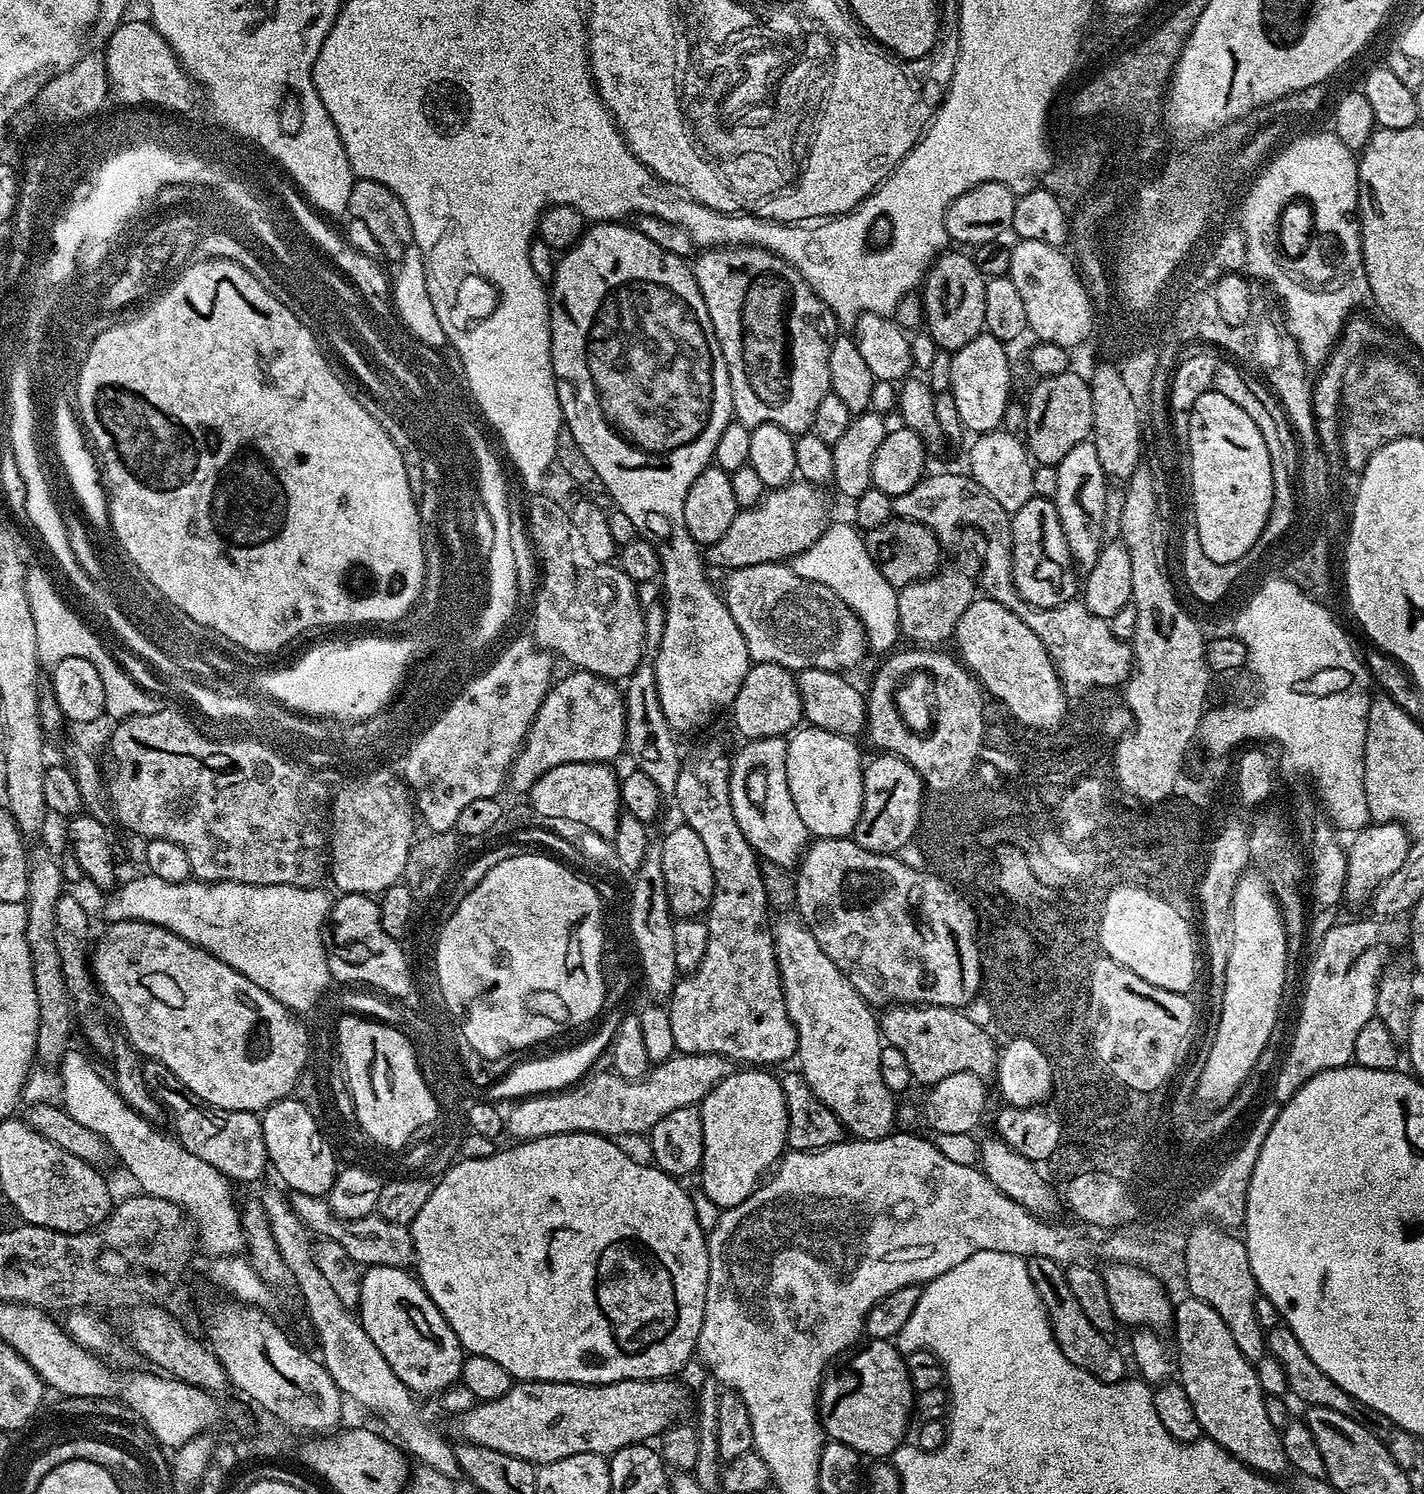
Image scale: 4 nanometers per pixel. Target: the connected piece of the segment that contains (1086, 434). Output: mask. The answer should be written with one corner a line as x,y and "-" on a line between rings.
1069,370
1062,374
1045,376
1035,381
1032,393
1028,396
1028,417
1024,420
1024,428
1028,431
1026,435
1026,447
1028,455
1032,457
1037,465
1060,464
1074,446
1089,439
1092,435
1092,386
1087,379
1084,380
1075,370

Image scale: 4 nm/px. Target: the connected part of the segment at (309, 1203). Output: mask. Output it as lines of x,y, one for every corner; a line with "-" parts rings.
292,1192
290,1203
294,1214
308,1227
309,1232
325,1240
336,1240
350,1254
350,1258
365,1269
378,1266
407,1269
413,1263
412,1234
407,1224
395,1224
378,1214
357,1220
341,1220
332,1213
332,1207
323,1196

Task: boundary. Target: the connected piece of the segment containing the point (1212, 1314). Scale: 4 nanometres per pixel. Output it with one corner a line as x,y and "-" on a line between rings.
1191,1298
1181,1300
1174,1308
1174,1329
1176,1328
1176,1348
1174,1344
1174,1364
1178,1369
1178,1382
1194,1406
1194,1415
1198,1417
1201,1433
1218,1446
1222,1446
1236,1460
1241,1460
1253,1472
1261,1476
1277,1478
1289,1471
1288,1459
1282,1450
1281,1429
1276,1428
1266,1418
1265,1394
1258,1382
1258,1374
1253,1361
1248,1360
1234,1343
1230,1335
1230,1326
1218,1318
1218,1310
1206,1306
1206,1302

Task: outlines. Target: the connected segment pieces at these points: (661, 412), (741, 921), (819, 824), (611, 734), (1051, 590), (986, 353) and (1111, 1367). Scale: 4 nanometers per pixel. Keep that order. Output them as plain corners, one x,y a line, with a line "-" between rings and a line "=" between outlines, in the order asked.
596,222
585,227
583,235
571,248
559,257
556,264
556,275
550,281
550,307
548,309
548,325
552,335
552,373
556,379
556,393
560,403
560,415
563,423
574,434
574,442
586,454
586,462
594,466
598,478
602,478
604,491
615,507
630,522
634,522
637,533
646,538
654,546
656,556
660,559
659,579
664,579
664,633
660,643
660,651
654,661
656,665
656,681
658,682
658,702
662,702
662,714
666,714
666,722
677,734
692,732
699,724
708,724
720,711
731,709
734,698
742,686
750,667
748,643
742,638
742,630
738,630
738,622
730,614
727,603
721,593
712,588
700,588
704,584
704,568
706,560
702,555
701,545
690,538
684,525
684,507
686,494
690,494
690,486
694,486
694,478
702,474
704,468
713,463
712,455
718,446
718,438
722,438
722,430
733,419
732,391
726,358
720,349
718,338
714,334
714,322
710,322
710,314
706,314
706,302
702,302
702,294
698,290
698,282
694,278
689,261
683,256
675,256
646,238
635,226
624,222
=
708,744
705,748
700,748
697,752
692,752
683,757
680,773
678,774
678,786
674,797
675,807
682,810
684,815
683,823
689,824
702,838
706,846
706,855
710,858
710,870
714,870
714,894
712,895
712,905
708,907
706,919
708,921
708,945
706,954
702,958
699,968
694,972
687,973
683,978
677,979
676,985
672,987
672,995
667,1001
666,1007
670,1014
670,1027
674,1033
677,1053
680,1054
712,1054
714,1056
724,1056
730,1061
739,1062
744,1066
772,1066
768,1064
780,1064
783,1060
793,1059
796,1056
796,1031
788,1017
786,1002
784,1001
784,991
780,981
780,971
778,962
774,954
772,945
772,929
770,927
770,905
766,898
766,886
762,886
762,874
760,873
761,861
756,855
756,851
750,846
750,842
742,834
738,822
732,813
730,798
728,797
728,765
730,763
729,753
724,753
724,748
720,744
=
811,726
793,731
788,740
786,782
790,798
794,798
794,806
813,837
848,838
855,833
862,810
864,769
860,752
852,744
849,737
=
572,670
569,673
565,680
557,679
549,687
538,714
533,718
532,725
528,728
528,736
520,747
520,753
512,763
507,783
510,788
512,784
512,788
516,792
531,793
538,778
542,778
542,774
546,774
552,768
579,763
608,764
620,752
622,754
625,749
625,710
621,689
613,681
605,680
603,676
595,676
592,672
=
1033,494
1012,517
1012,581
1016,593
1034,608
1053,608
1078,596
1078,572
1058,518
1055,499
=
981,334
957,350
952,358
950,391
958,406
963,427
972,434
995,432
1008,408
1008,391
1012,388
1012,368
1008,365
1009,349
998,338
=
1041,1256
1027,1257
1026,1263
1030,1282
1034,1282
1034,1290
1042,1302
1042,1306
1048,1311
1048,1321
1052,1323
1052,1333
1062,1354
1066,1354
1066,1358
1070,1358
1070,1362
1074,1362
1074,1366
1094,1374
1094,1378
1098,1378
1102,1382
1107,1384
1121,1383
1126,1376
1124,1373
1125,1353
1123,1356
1118,1349
1112,1348
1110,1342
1112,1340
1090,1324
1077,1299
1074,1298
1073,1291
1067,1285
1065,1269
1050,1258
1042,1258

